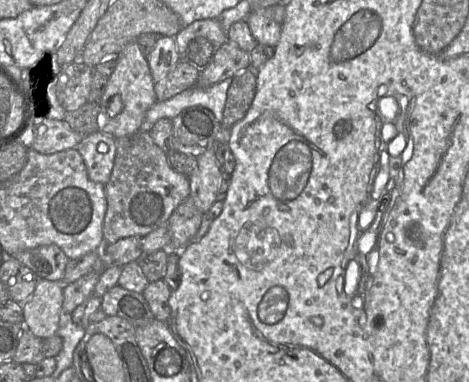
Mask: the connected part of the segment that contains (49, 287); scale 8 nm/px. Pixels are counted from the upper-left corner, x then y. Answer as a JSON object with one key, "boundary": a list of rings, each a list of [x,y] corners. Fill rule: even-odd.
{"boundary":[[[39,279],[31,297],[22,304],[23,326],[41,339],[56,334],[62,325],[64,285],[60,281]]]}

